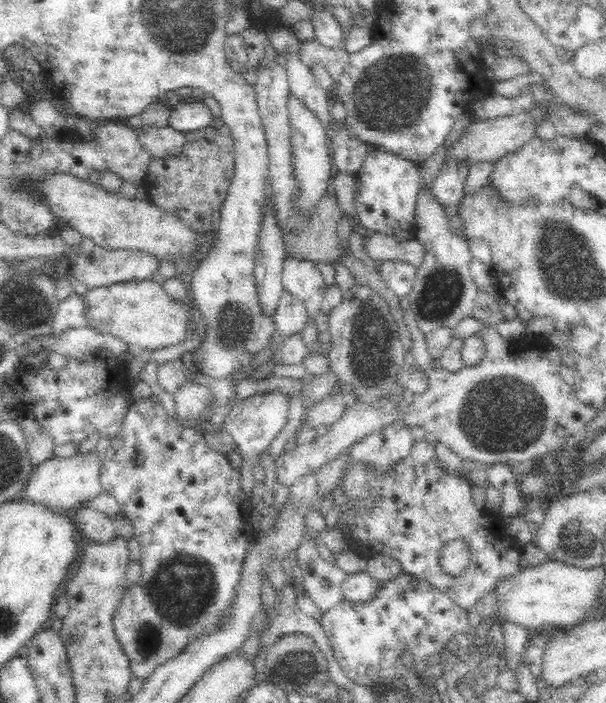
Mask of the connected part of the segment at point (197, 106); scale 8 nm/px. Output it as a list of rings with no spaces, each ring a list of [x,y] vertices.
[[[202,97],[196,98],[193,102],[185,102],[183,98],[171,107],[169,125],[181,133],[197,131],[210,126],[213,118]]]

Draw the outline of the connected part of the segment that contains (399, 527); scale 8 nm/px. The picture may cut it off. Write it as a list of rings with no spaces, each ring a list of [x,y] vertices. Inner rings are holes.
[[[426,438],[423,440],[415,440],[411,446],[410,454],[406,456],[400,465],[397,466],[396,472],[394,472],[393,475],[382,479],[380,484],[378,484],[379,490],[382,490],[383,496],[385,496],[382,505],[378,505],[373,511],[366,513],[363,517],[358,517],[355,520],[355,523],[348,523],[345,527],[342,527],[342,525],[337,527],[341,529],[344,537],[351,541],[351,548],[353,548],[353,550],[357,550],[357,553],[362,558],[367,560],[368,558],[372,558],[374,556],[383,556],[384,558],[389,556],[396,557],[404,568],[404,572],[413,574],[420,579],[427,580],[432,586],[438,588],[438,590],[450,595],[454,599],[454,602],[457,602],[463,609],[469,611],[474,608],[477,600],[483,594],[490,593],[490,590],[494,588],[494,584],[496,584],[496,580],[498,580],[500,576],[504,576],[504,574],[514,574],[514,572],[521,570],[519,561],[521,559],[522,546],[518,544],[517,540],[513,536],[510,536],[505,532],[501,515],[497,513],[497,511],[494,511],[491,507],[478,506],[476,502],[474,502],[474,498],[472,498],[472,484],[470,484],[470,481],[466,481],[464,480],[464,477],[460,478],[460,476],[448,476],[446,469],[444,469],[442,465],[438,466],[438,459],[436,447],[432,443],[426,441]],[[458,540],[464,542],[464,545],[466,545],[469,560],[466,567],[462,571],[458,572],[458,574],[450,574],[449,572],[444,571],[444,569],[442,569],[442,565],[440,565],[440,558],[442,558],[441,552],[448,543]]]

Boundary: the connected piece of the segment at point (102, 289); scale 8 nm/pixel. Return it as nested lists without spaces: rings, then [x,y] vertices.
[[[153,279],[116,282],[88,289],[82,295],[86,325],[102,335],[116,336],[133,350],[154,351],[176,345],[186,338],[187,312],[184,305],[170,299]]]

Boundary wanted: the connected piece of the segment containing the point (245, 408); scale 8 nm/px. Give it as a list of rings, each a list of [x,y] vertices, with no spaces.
[[[258,393],[254,396],[242,400],[236,400],[232,407],[229,408],[224,418],[225,432],[228,432],[234,440],[234,444],[239,447],[239,452],[243,456],[243,468],[241,470],[241,483],[243,489],[251,496],[250,488],[252,488],[252,462],[259,460],[258,454],[269,448],[270,443],[276,435],[285,426],[288,412],[288,399],[278,395],[278,393]]]

